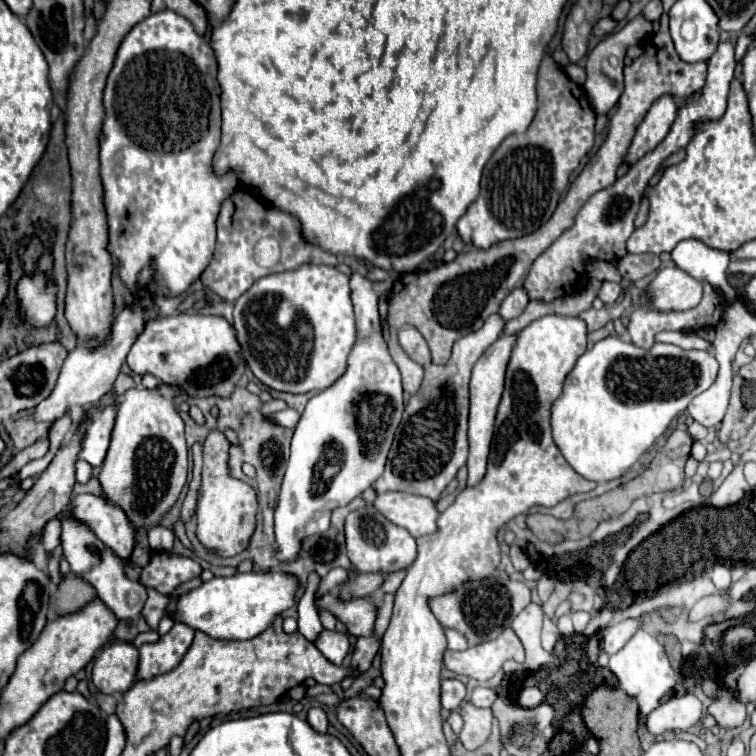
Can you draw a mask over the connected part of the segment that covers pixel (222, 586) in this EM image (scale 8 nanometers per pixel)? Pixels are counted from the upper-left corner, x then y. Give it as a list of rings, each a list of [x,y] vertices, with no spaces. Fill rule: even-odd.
[[[273,568],[261,572],[239,572],[229,578],[213,578],[203,586],[183,594],[177,600],[177,612],[173,618],[209,634],[211,638],[251,640],[267,630],[277,616],[295,606],[295,594],[299,586],[301,582],[295,574]]]

